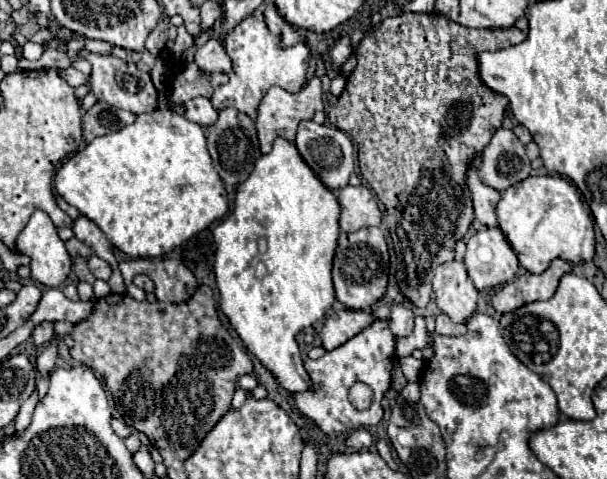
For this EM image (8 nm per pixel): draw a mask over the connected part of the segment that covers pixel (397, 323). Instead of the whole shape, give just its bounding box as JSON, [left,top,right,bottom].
[388,303,414,337]

